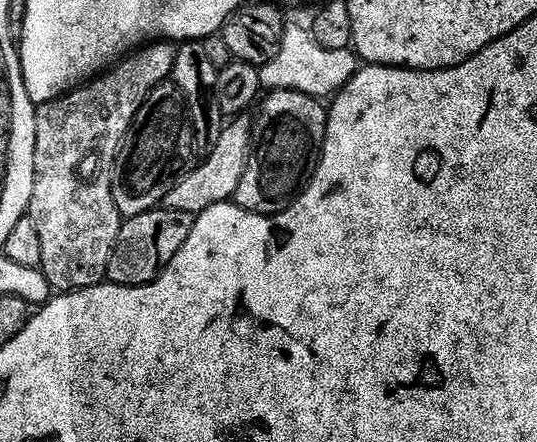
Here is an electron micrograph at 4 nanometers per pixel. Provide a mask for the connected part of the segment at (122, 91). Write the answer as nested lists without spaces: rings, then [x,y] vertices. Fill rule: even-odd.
[[[156,40],[142,48],[136,49],[130,56],[124,57],[118,64],[110,67],[102,76],[74,89],[61,98],[55,98],[52,102],[44,102],[35,112],[35,183],[33,184],[33,196],[29,216],[33,224],[37,224],[37,232],[41,236],[41,260],[42,271],[49,280],[52,291],[70,292],[73,290],[88,290],[90,286],[98,286],[106,279],[109,260],[113,256],[113,248],[119,239],[119,230],[122,228],[124,219],[119,213],[117,204],[113,200],[113,188],[111,178],[115,174],[115,164],[119,161],[119,150],[123,147],[125,136],[137,116],[137,112],[147,103],[147,97],[156,88],[162,87],[174,75],[175,61],[179,46],[174,42]]]

